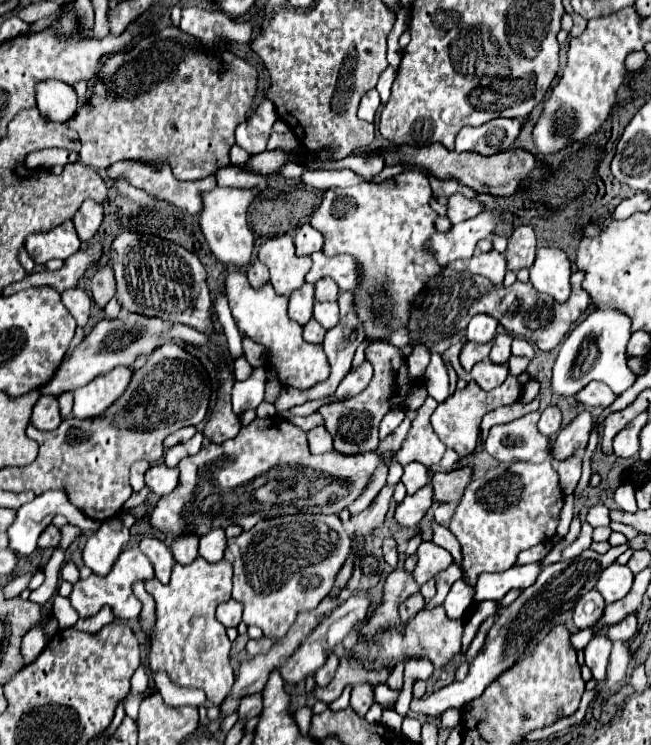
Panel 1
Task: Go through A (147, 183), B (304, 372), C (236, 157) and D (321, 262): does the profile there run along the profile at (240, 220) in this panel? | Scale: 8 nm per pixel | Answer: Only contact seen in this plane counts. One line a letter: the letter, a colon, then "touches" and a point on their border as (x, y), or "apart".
A: touches (201, 200)
B: touches (237, 267)
C: apart
D: apart

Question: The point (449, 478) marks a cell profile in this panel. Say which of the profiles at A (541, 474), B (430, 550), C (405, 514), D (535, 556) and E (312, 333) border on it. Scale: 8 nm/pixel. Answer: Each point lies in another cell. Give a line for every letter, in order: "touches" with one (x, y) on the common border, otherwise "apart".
A: touches (464, 491)
B: apart
C: touches (433, 492)
D: apart
E: apart

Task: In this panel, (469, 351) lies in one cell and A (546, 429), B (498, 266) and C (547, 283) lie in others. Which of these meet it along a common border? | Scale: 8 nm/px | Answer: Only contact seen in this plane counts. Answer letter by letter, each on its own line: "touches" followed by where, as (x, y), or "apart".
A: apart
B: apart
C: apart

